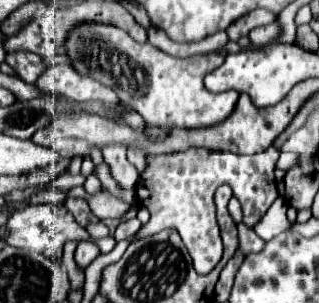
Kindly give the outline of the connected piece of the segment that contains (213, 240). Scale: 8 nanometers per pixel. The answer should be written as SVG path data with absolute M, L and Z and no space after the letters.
M269 147L257 155L235 155L229 151L209 151L209 149L187 149L185 153L147 157L149 167L137 183L137 199L151 213L147 225L141 227L139 237L159 233L163 229L177 229L189 255L195 263L195 271L207 275L222 257L223 243L220 228L215 219L215 189L229 185L243 209L243 223L253 227L279 197L275 181L275 163L279 151Z

